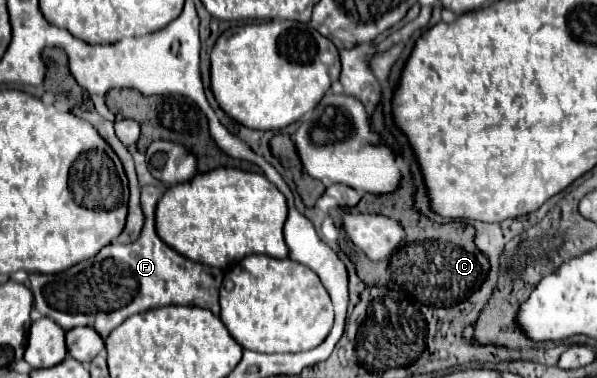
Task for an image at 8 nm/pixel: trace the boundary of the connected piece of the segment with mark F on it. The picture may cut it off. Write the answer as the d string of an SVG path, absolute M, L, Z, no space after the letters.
M142 186L140 204L144 212L144 228L136 242L112 242L94 258L84 260L62 274L30 274L34 308L42 316L52 318L64 330L74 326L90 326L102 338L106 338L128 316L158 306L202 306L218 316L218 290L222 284L222 270L192 262L158 238L154 228L154 212L162 194L164 190L160 186Z

